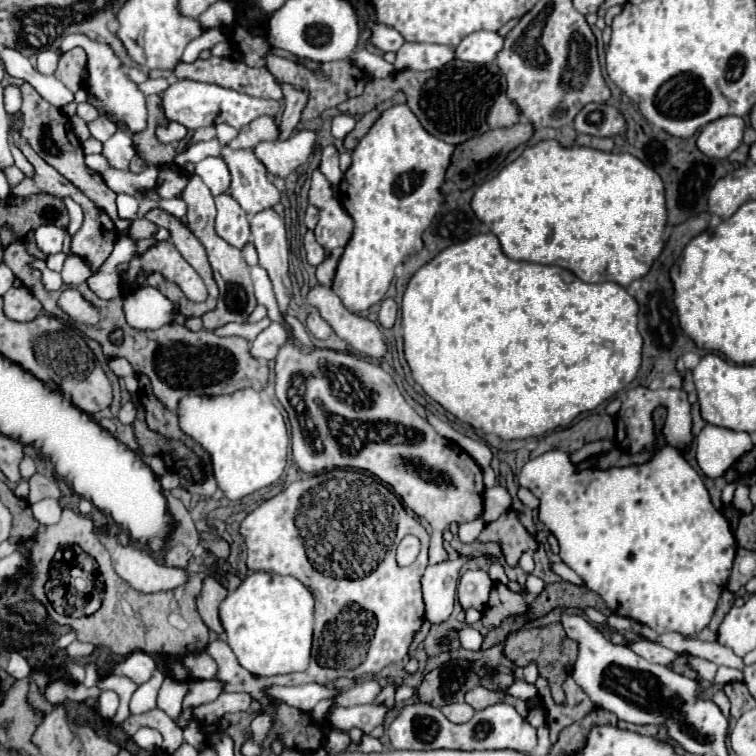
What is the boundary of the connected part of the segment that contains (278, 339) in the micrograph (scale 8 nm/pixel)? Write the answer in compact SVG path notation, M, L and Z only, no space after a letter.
M272 322L272 324L270 324L264 332L260 332L258 338L252 342L250 354L252 354L254 358L258 358L258 360L268 360L268 362L270 362L270 360L276 358L278 350L286 344L286 340L288 340L286 330L284 330L280 324Z

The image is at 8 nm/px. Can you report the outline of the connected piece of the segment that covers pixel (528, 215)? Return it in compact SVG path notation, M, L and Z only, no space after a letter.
M546 140L540 142L532 148L526 148L522 152L522 156L518 160L514 160L512 164L504 166L498 176L494 176L492 180L484 182L472 198L472 208L476 212L476 216L498 236L502 250L506 252L508 258L518 260L518 262L534 262L534 264L552 264L552 266L560 266L566 270L572 270L582 282L614 282L622 288L628 288L634 280L646 276L654 264L654 260L660 256L662 248L664 248L664 228L666 228L666 198L664 198L664 184L662 178L648 168L644 162L640 162L636 156L626 154L626 152L600 152L594 148L584 148L584 146L570 146L564 148L554 140Z

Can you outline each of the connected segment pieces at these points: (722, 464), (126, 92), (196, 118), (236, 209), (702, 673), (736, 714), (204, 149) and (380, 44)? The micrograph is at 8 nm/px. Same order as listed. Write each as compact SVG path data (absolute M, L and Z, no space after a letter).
M706 424L696 436L696 460L708 478L722 476L740 456L754 448L750 434Z
M68 34L62 40L60 50L66 52L74 46L84 48L86 54L88 54L88 72L90 72L90 76L84 82L84 88L88 92L88 102L100 110L100 116L106 116L114 122L120 122L120 120L126 122L130 132L140 132L142 128L146 128L146 96L140 92L138 84L128 78L120 58L114 54L114 50L106 42L92 40L84 34Z
M180 80L172 84L166 92L162 92L162 108L168 120L180 122L188 130L196 130L202 126L216 126L220 122L230 124L232 128L240 130L242 126L250 124L258 116L276 116L280 110L280 102L276 100L264 100L264 98L254 98L242 92L236 92L232 88L222 88L218 84L208 84L208 82L194 82L194 80Z
M218 194L216 208L218 208L218 218L216 218L218 236L236 248L242 248L250 240L248 214L242 212L240 204L230 194Z
M688 656L688 666L698 674L700 680L714 680L716 676L716 670L718 666L710 660L704 660L704 658L698 658L698 656Z
M730 682L724 686L726 696L732 702L732 720L738 720L746 710L746 684L744 682Z
M210 140L210 142L196 142L196 144L190 144L186 150L178 152L174 162L178 166L184 166L188 162L198 162L198 160L204 160L206 156L220 156L220 144L218 140Z
M374 24L370 42L382 52L398 52L404 44L404 38L400 32L394 32L394 28L386 28L384 24Z

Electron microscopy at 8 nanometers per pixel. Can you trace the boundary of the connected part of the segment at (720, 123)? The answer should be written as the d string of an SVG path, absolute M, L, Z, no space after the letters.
M724 116L714 122L710 122L706 128L702 128L698 136L698 148L710 158L728 158L742 142L744 138L744 120L738 116Z

